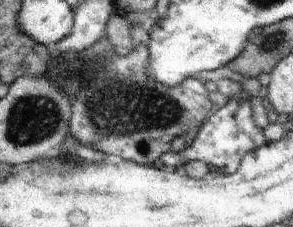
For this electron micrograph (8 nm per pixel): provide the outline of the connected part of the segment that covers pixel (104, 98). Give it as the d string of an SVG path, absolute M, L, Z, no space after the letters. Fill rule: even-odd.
M139 44L132 51L119 50L113 52L111 60L101 62L101 72L79 90L77 98L72 101L72 117L69 134L85 144L90 150L103 150L105 156L133 160L141 165L155 163L162 154L171 151L171 142L177 136L186 135L191 128L199 128L205 124L212 113L213 103L209 100L209 92L204 83L197 77L185 78L181 84L167 87L147 74L149 64L148 48Z

